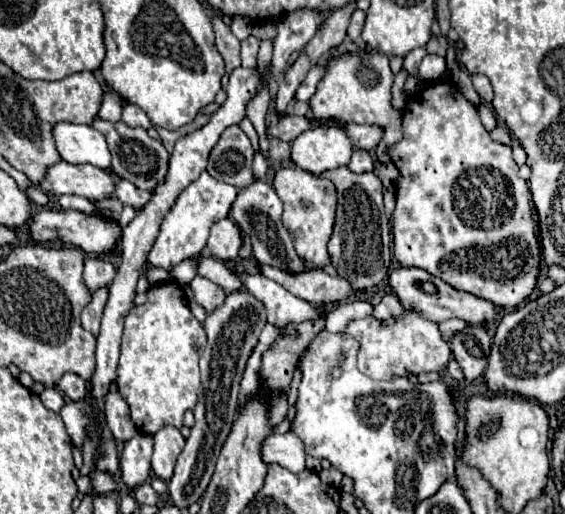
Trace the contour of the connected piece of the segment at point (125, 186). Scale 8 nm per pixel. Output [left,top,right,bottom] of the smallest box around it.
[105,168,151,210]

